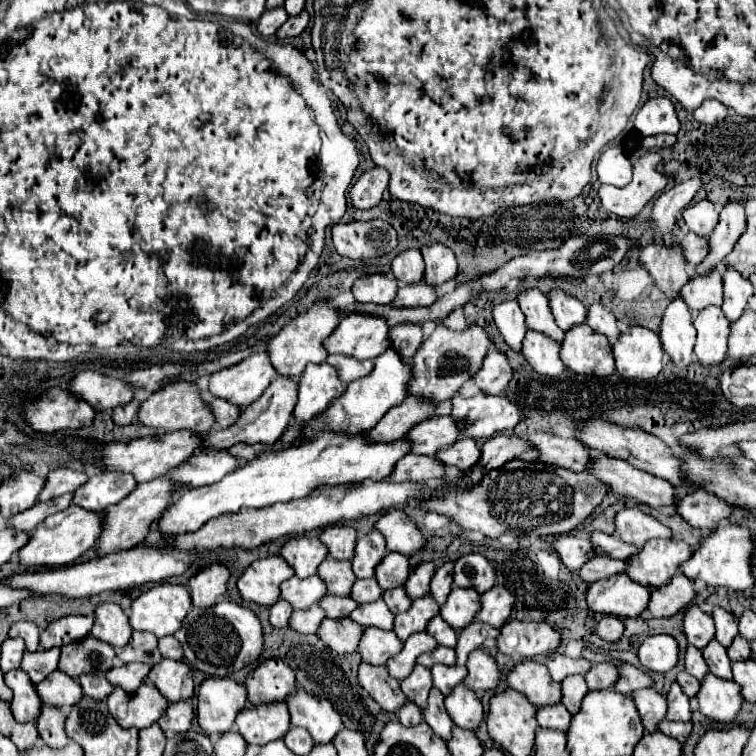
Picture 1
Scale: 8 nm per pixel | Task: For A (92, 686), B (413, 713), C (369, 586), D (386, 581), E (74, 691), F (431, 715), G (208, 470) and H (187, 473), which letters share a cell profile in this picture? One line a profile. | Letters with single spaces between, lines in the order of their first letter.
A
B
C
D
E
F
G H

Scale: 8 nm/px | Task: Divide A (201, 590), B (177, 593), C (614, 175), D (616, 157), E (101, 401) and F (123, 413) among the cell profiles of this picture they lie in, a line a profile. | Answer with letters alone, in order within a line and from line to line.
A
B
C D
E
F

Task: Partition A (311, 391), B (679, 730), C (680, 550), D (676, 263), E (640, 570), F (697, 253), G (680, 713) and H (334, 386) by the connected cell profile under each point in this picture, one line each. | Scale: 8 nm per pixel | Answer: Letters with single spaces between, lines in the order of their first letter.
A H
B
C E
D
F
G

